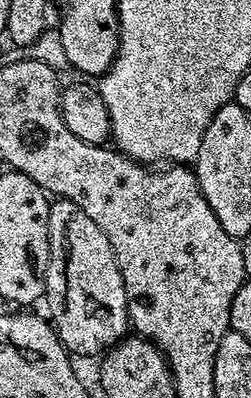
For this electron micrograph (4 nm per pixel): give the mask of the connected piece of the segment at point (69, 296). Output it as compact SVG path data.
M57 198L50 206L49 228L61 227L68 234L68 260L64 263L64 312L60 315L58 332L60 340L67 352L73 356L95 355L108 351L129 334L128 298L126 285L122 281L122 273L118 269L118 261L114 257L114 249L102 229L78 209L78 205L69 199Z

